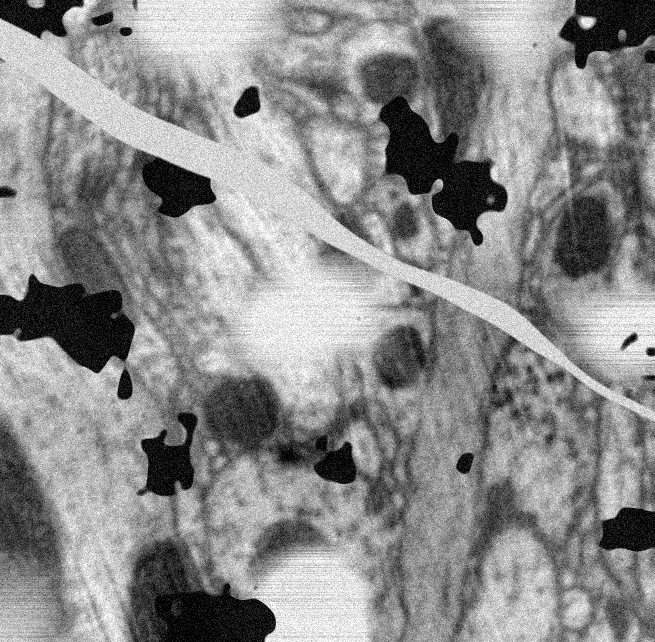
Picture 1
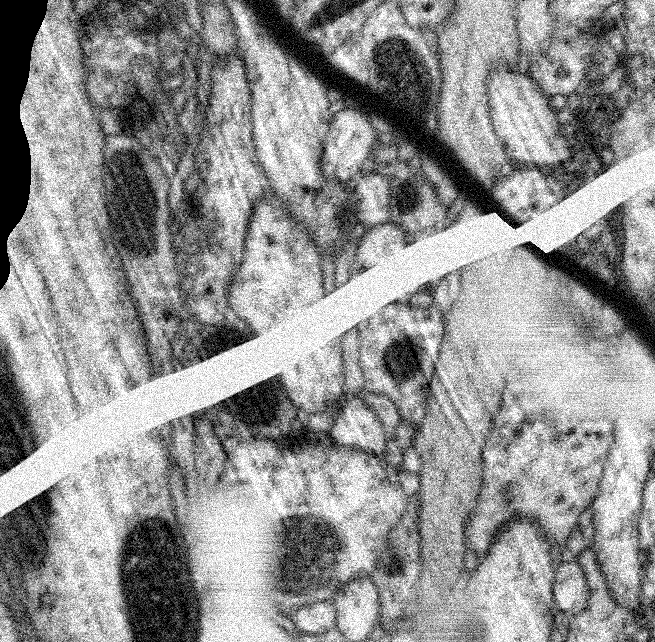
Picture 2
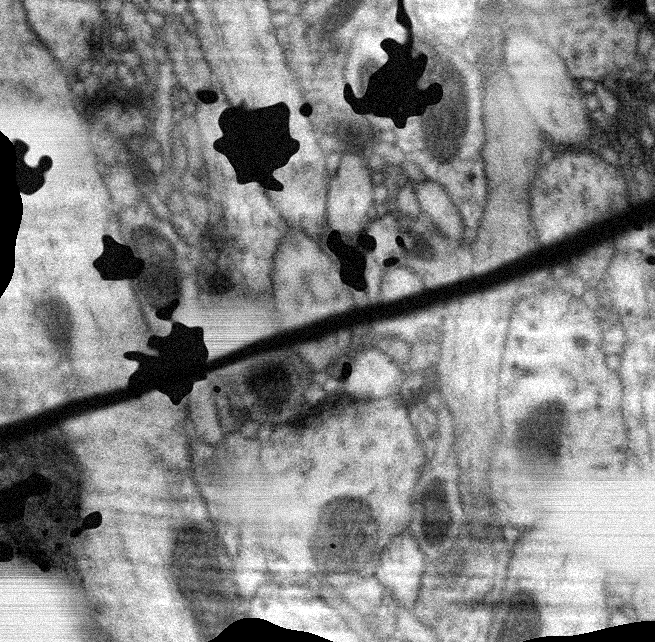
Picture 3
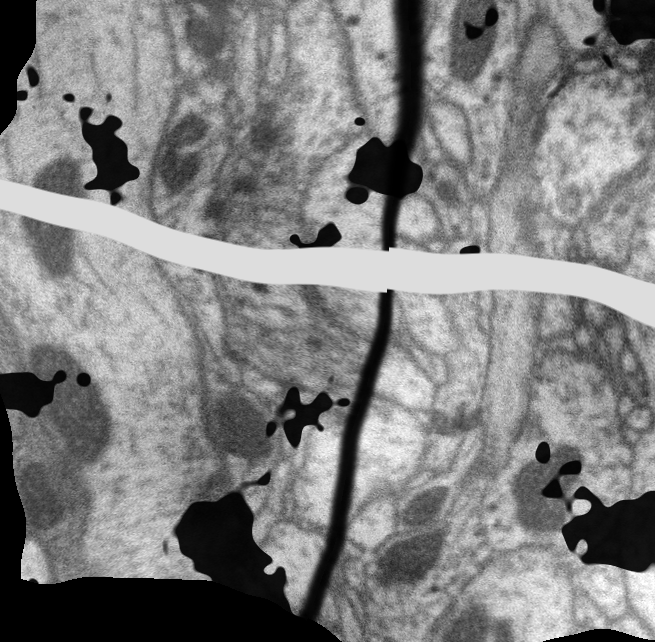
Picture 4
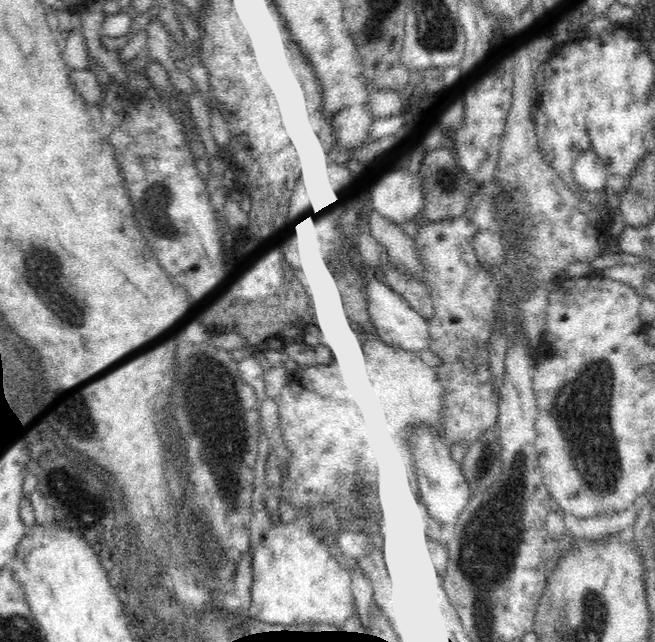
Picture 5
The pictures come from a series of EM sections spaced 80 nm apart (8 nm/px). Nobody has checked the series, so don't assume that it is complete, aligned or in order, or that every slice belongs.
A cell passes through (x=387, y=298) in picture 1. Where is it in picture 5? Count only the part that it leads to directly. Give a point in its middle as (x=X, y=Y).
(x=396, y=193)

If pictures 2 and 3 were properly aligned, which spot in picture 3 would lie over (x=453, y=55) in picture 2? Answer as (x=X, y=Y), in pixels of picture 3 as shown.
(x=477, y=48)

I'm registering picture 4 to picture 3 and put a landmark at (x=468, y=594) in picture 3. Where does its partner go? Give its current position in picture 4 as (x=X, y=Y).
(x=422, y=581)

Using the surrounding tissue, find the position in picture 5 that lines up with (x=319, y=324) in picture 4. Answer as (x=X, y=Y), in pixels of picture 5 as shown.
(x=279, y=290)

